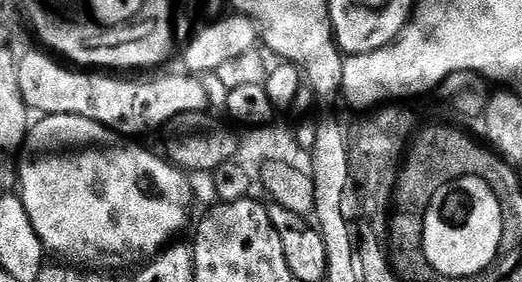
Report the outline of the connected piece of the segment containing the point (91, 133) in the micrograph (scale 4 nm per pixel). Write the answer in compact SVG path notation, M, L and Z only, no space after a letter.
M48 115L40 118L38 122L30 128L27 142L22 148L23 163L17 167L17 191L23 200L25 213L37 233L37 237L42 241L44 248L55 255L60 255L60 260L70 261L75 265L91 265L87 263L131 263L134 259L143 258L143 261L150 260L159 254L176 238L175 234L187 223L187 214L193 208L191 189L187 175L180 171L174 163L168 161L162 154L154 155L151 151L142 151L139 147L122 147L115 143L116 136L108 128L95 123L85 117L76 115Z

